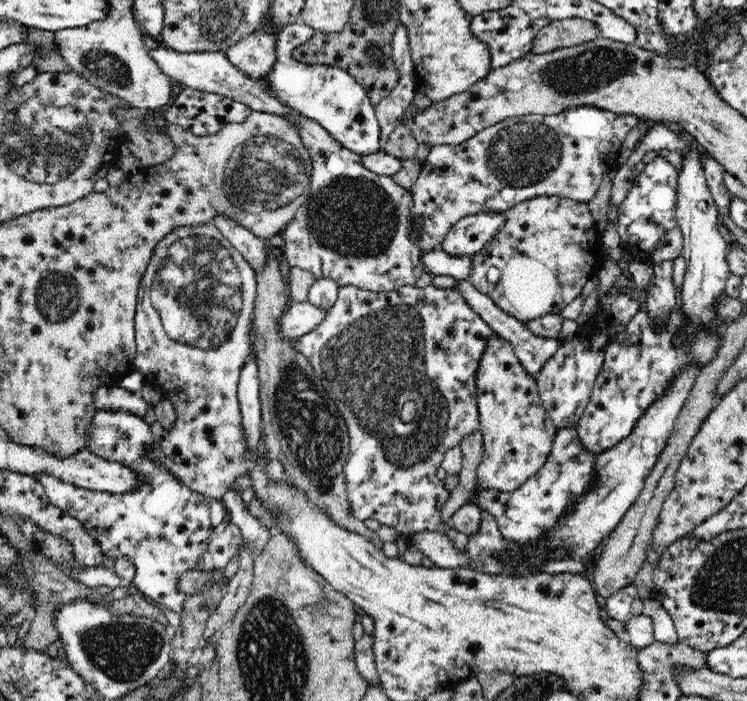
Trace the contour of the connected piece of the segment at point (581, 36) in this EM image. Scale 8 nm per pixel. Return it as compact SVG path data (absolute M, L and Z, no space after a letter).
M564 18L544 26L534 40L530 53L544 54L564 47L590 42L600 36L598 27L583 18Z

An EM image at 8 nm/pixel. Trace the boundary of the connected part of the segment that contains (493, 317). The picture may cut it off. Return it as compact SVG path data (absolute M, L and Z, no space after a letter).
M468 279L458 280L458 284L454 286L454 289L458 289L462 293L462 297L466 299L468 305L480 315L480 318L490 326L496 335L505 338L513 346L515 354L526 369L526 372L537 376L546 362L552 359L556 352L559 352L562 343L559 339L544 338L540 335L532 334L532 331L528 330L524 323L520 322L516 317L508 315L508 313L496 306L496 303L487 294L480 292Z

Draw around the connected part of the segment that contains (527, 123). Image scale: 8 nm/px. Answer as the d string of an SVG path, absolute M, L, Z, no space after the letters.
M575 106L560 114L529 114L505 118L461 143L431 146L418 180L409 190L414 201L412 235L424 251L438 248L446 233L461 218L479 212L506 212L520 202L539 196L555 196L588 202L594 198L604 175L618 158L619 148L639 119L595 106Z

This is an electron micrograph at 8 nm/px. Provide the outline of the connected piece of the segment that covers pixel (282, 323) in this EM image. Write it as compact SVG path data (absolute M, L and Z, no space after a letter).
M307 300L301 303L291 302L277 320L276 332L280 338L298 338L312 332L326 316L328 310L322 310Z

